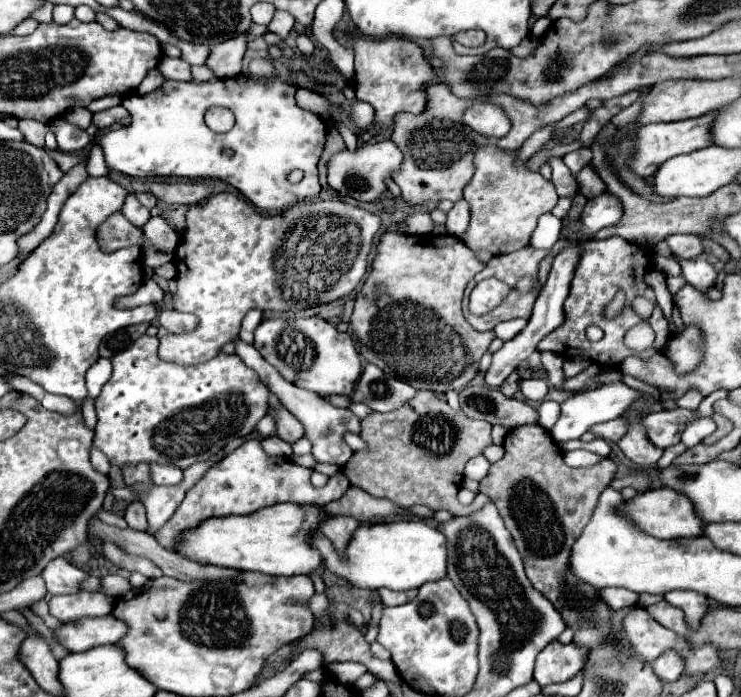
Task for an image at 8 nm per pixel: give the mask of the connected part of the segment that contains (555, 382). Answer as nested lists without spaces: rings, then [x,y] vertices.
[[[541,352],[541,361],[548,374],[549,385],[553,387],[561,386],[566,380],[563,373],[563,358],[553,352]]]

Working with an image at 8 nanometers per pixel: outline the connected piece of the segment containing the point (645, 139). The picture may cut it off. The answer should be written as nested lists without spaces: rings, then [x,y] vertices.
[[[707,113],[695,119],[685,119],[685,121],[673,121],[673,123],[651,123],[651,125],[643,125],[635,139],[637,139],[637,151],[635,151],[635,159],[631,161],[631,169],[643,177],[653,175],[667,159],[683,155],[683,153],[691,153],[703,147],[713,145],[713,135],[711,135],[711,125],[715,121],[717,113]]]

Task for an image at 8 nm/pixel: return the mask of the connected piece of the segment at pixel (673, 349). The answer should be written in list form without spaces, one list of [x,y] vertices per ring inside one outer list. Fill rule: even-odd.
[[[687,325],[685,331],[667,341],[663,355],[673,363],[679,375],[691,373],[703,359],[703,337],[699,327]]]

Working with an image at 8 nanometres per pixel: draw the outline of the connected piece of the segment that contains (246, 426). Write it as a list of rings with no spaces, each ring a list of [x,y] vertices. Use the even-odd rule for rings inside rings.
[[[143,335],[129,349],[123,349],[111,357],[113,375],[103,385],[101,395],[95,401],[99,421],[95,427],[93,445],[97,445],[113,465],[123,467],[125,463],[173,463],[181,469],[221,451],[231,439],[249,435],[255,423],[267,413],[267,387],[237,355],[219,353],[209,363],[199,365],[177,365],[165,363],[155,353],[155,337]]]

